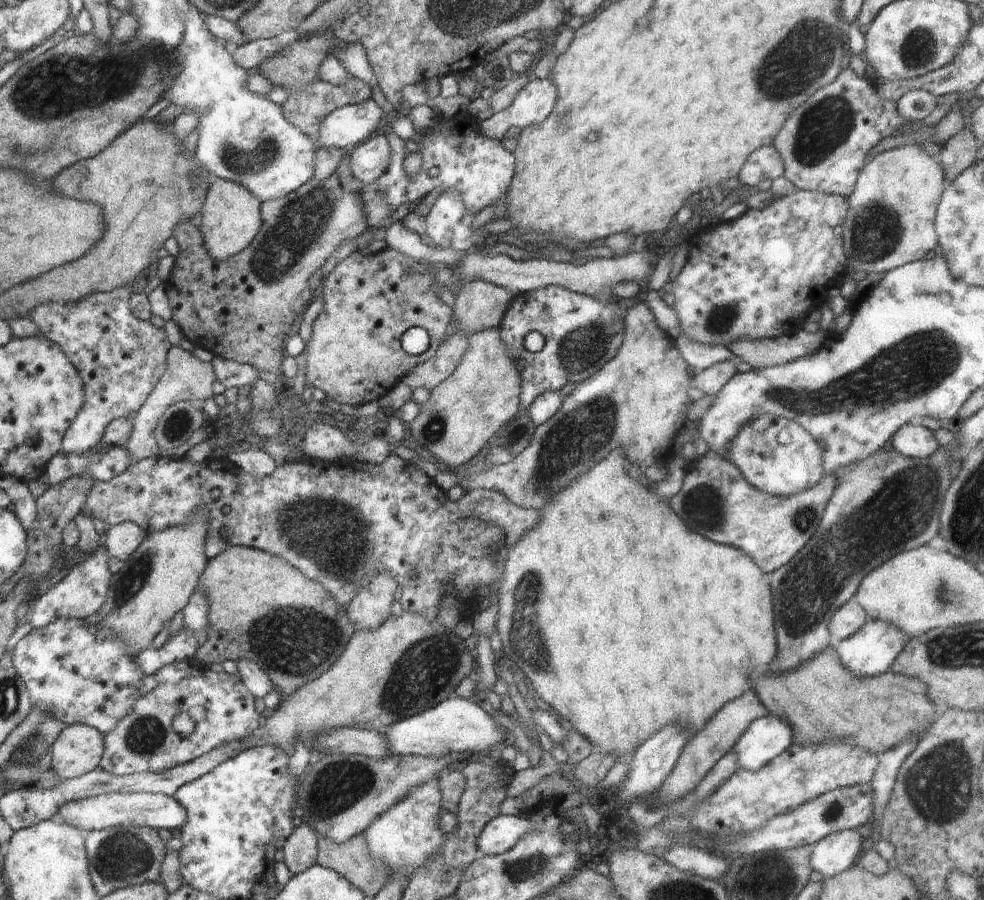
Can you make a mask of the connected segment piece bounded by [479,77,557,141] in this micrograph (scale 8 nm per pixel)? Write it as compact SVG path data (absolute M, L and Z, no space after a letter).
M532 77L518 92L512 104L489 119L479 122L482 133L491 139L504 138L511 126L524 127L540 124L552 112L557 99L557 88L549 79Z

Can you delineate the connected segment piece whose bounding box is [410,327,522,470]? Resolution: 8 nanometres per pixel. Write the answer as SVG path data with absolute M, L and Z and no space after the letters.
M497 327L480 329L468 336L466 354L446 380L430 390L431 395L411 422L413 440L449 468L458 470L490 442L507 422L522 411L519 370L503 345Z

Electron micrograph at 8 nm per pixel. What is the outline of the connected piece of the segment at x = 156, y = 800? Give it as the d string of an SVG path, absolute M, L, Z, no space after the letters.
M106 793L95 797L79 798L65 802L55 815L55 819L62 820L83 833L113 826L174 830L185 823L186 817L186 810L174 797L156 793Z

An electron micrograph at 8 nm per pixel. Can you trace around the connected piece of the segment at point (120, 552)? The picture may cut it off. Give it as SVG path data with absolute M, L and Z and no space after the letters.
M124 521L110 526L104 547L108 549L109 556L125 561L136 554L146 536L146 530L141 526L132 521Z

